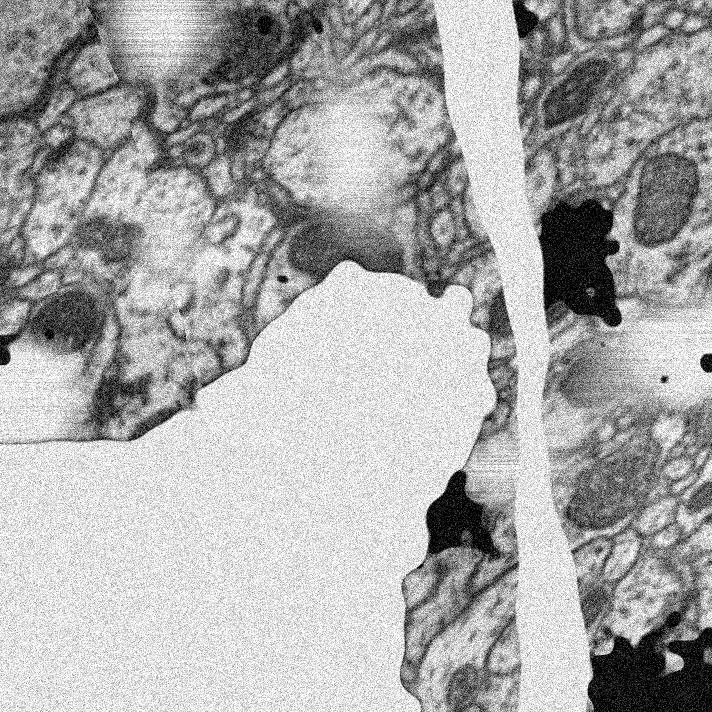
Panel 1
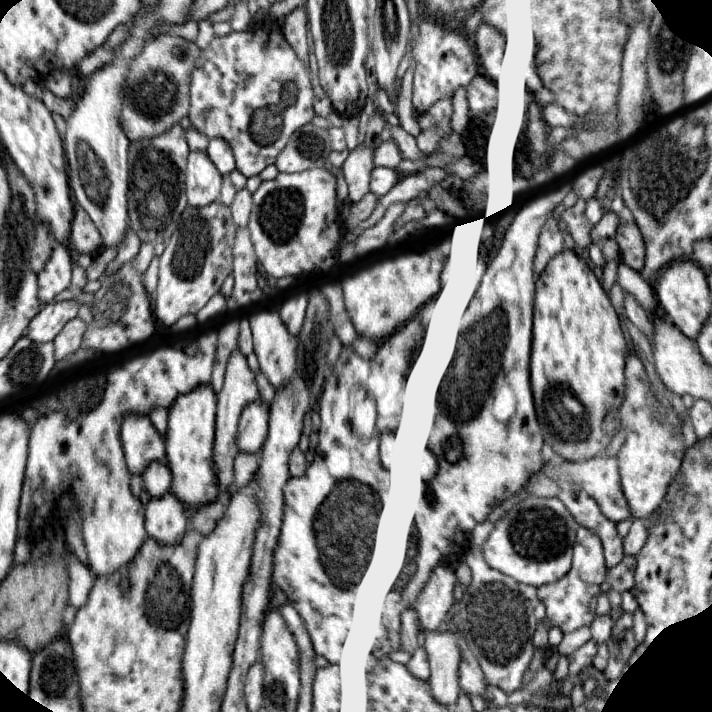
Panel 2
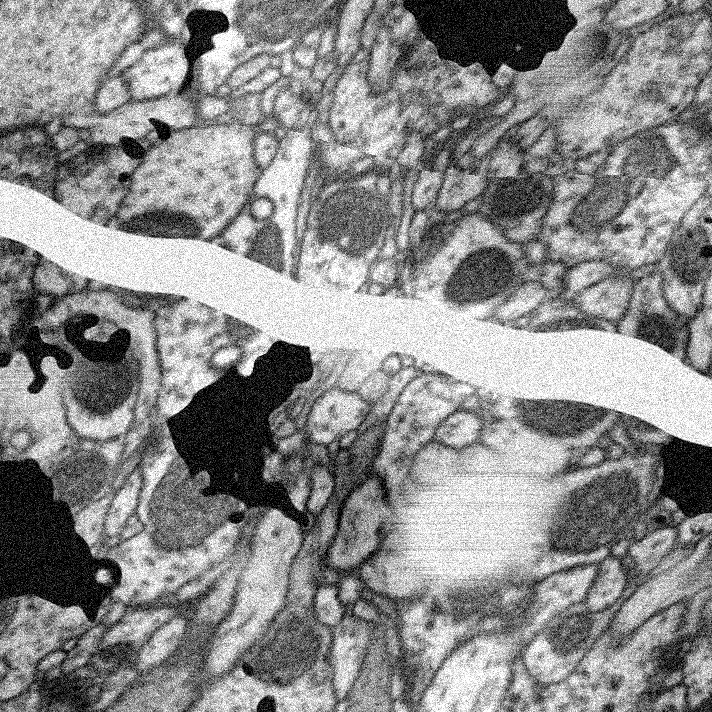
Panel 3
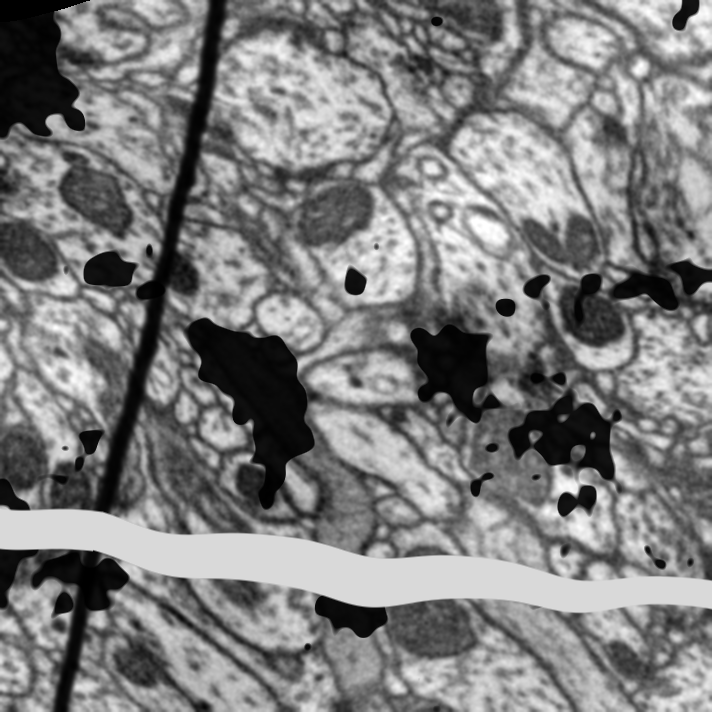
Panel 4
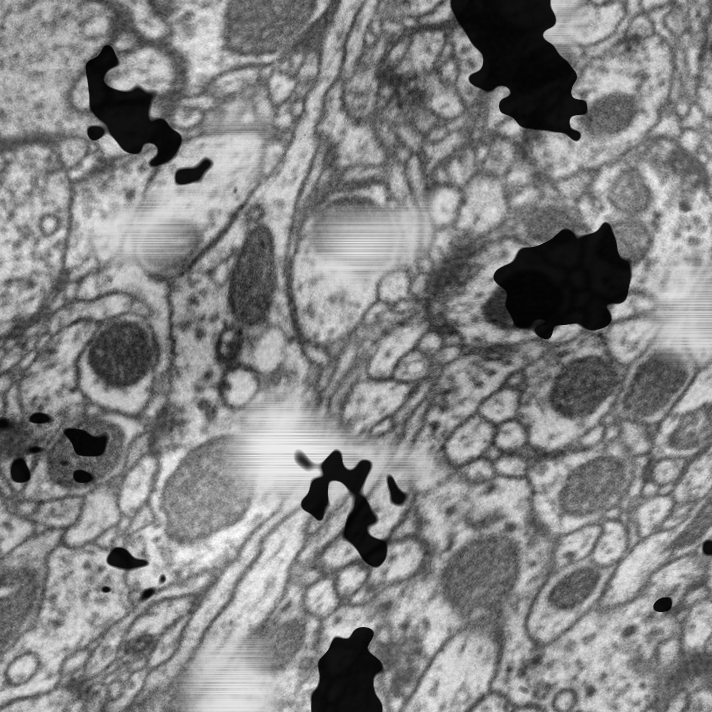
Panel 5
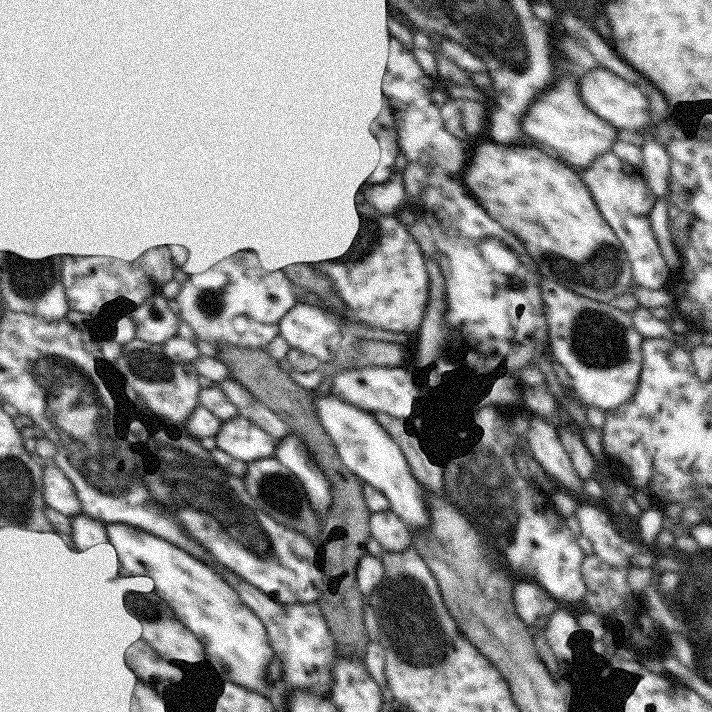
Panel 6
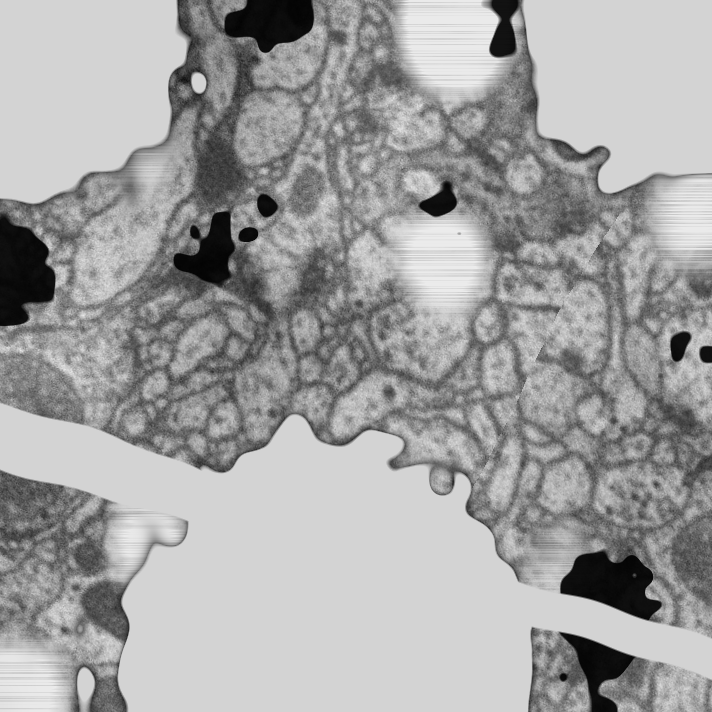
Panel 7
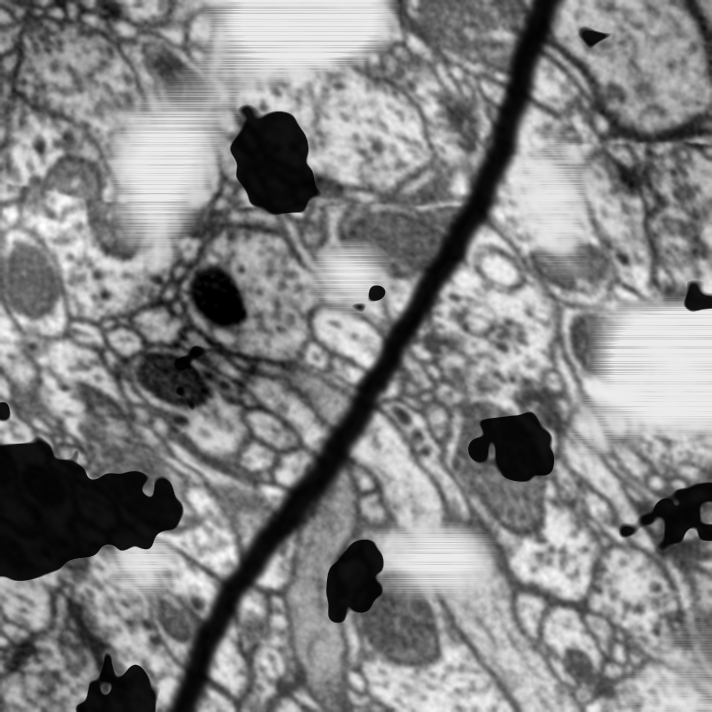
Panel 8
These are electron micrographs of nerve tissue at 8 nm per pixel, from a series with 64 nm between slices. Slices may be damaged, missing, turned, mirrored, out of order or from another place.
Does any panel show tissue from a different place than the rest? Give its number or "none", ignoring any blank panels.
7

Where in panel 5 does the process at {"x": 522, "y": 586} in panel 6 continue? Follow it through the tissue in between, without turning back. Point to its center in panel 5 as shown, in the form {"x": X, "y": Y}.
{"x": 162, "y": 649}

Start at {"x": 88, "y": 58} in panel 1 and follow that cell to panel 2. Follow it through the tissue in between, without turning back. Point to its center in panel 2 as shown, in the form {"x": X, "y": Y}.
{"x": 682, "y": 292}

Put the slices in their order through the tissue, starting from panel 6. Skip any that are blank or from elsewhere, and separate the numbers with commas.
6, 4, 8, 1, 3, 5, 2

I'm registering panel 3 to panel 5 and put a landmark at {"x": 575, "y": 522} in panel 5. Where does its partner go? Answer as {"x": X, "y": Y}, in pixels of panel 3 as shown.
{"x": 571, "y": 557}

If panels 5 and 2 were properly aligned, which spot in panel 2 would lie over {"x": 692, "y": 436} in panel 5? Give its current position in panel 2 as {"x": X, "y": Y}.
{"x": 91, "y": 183}

